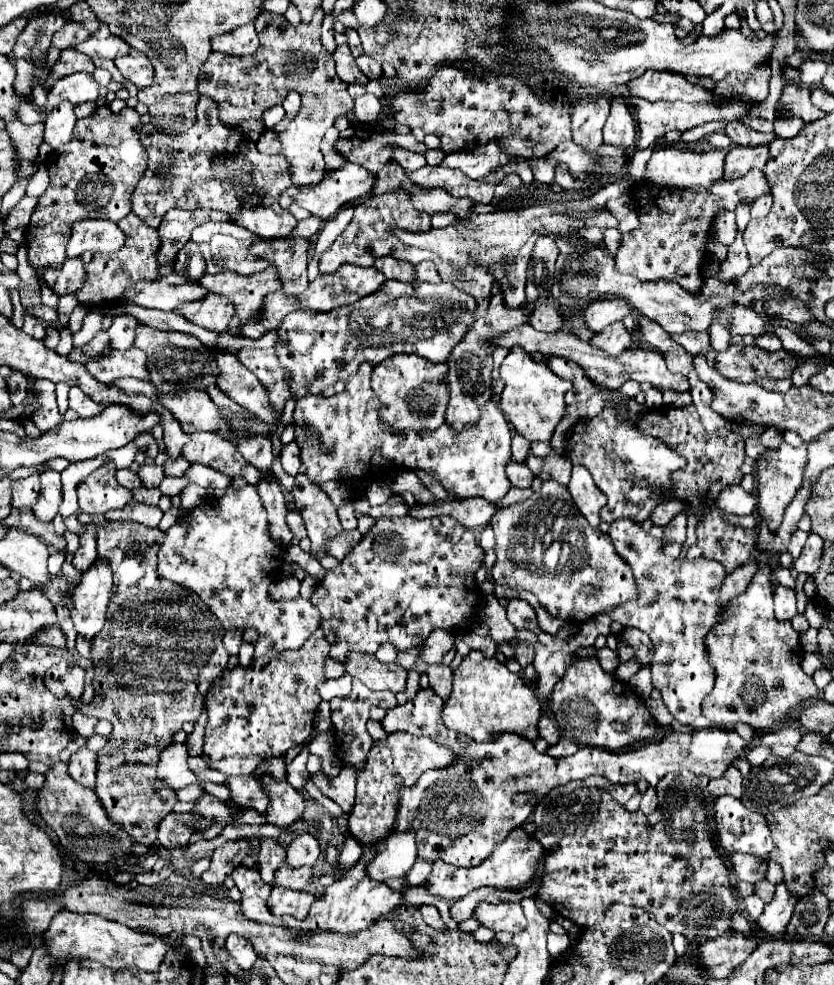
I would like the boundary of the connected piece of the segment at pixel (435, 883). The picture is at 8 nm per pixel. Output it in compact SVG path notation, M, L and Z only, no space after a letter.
M515 828L509 834L509 838L503 844L499 844L493 850L493 854L489 858L485 858L479 866L459 868L459 866L446 864L443 860L435 861L427 878L427 884L433 895L449 899L463 898L471 890L481 888L481 886L517 890L517 888L523 888L527 882L531 882L531 878L535 874L535 866L543 858L543 854L545 854L543 846L531 834L527 834L523 828Z

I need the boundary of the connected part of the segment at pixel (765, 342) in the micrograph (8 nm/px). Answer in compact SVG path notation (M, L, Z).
M755 338L755 346L767 350L767 352L775 352L775 350L781 350L783 348L779 338Z

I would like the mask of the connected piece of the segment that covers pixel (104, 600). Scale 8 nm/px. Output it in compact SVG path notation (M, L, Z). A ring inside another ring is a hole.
M97 558L83 574L81 584L73 594L71 618L81 638L93 640L105 622L105 610L111 600L111 568L105 560Z

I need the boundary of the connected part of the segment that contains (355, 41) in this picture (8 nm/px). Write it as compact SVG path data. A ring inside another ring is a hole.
M347 28L345 34L347 34L347 38L349 38L347 44L349 44L351 54L357 58L357 56L363 52L363 48L361 48L361 40L359 40L359 34L357 34L357 30L353 30L353 28Z

